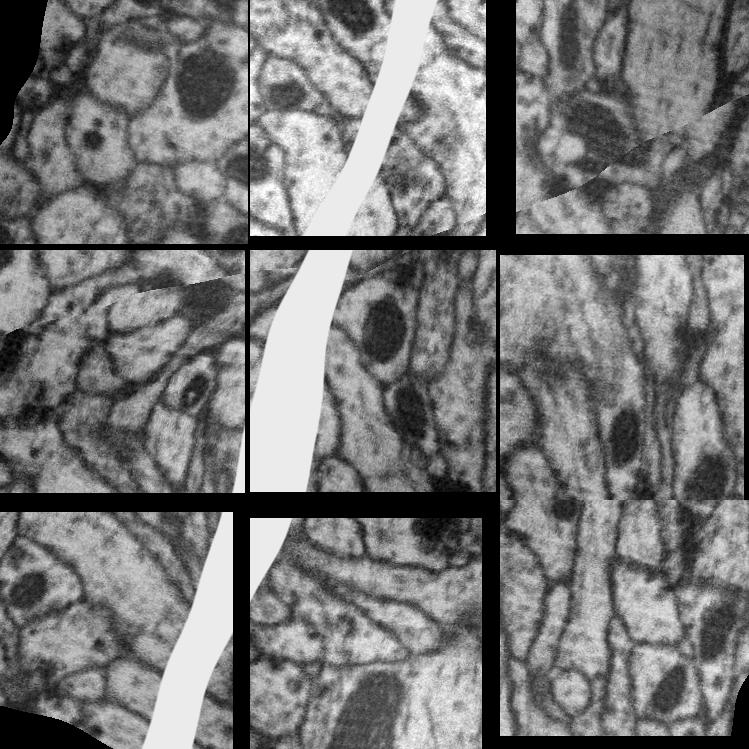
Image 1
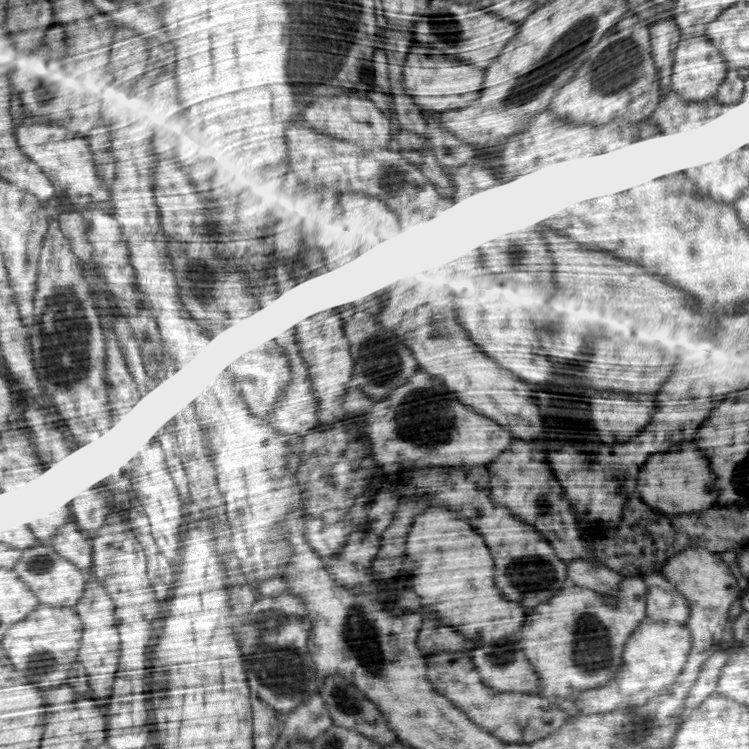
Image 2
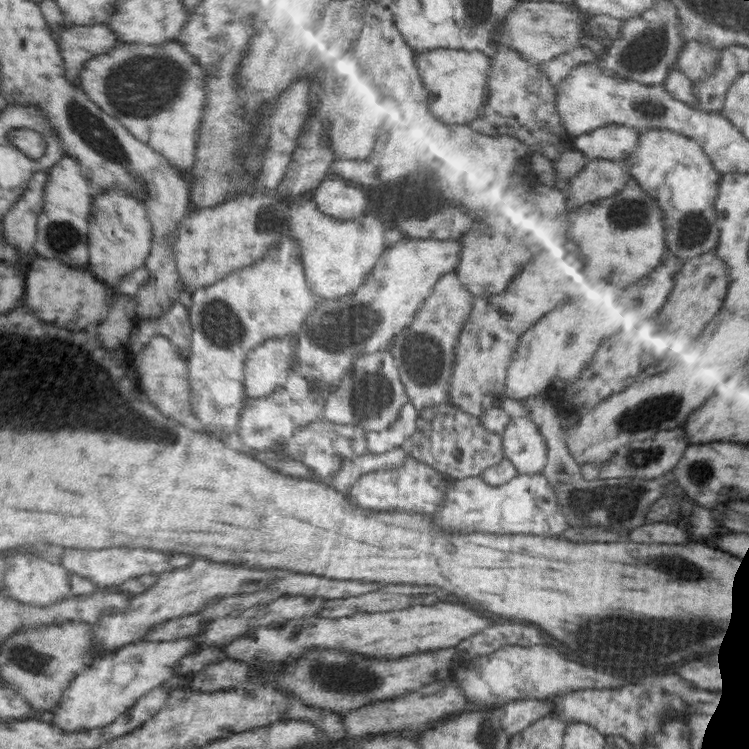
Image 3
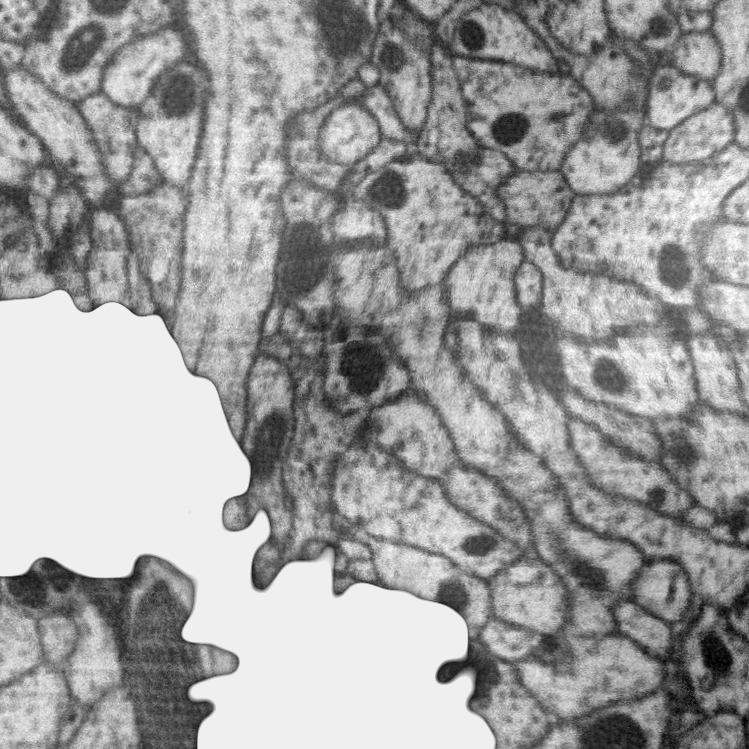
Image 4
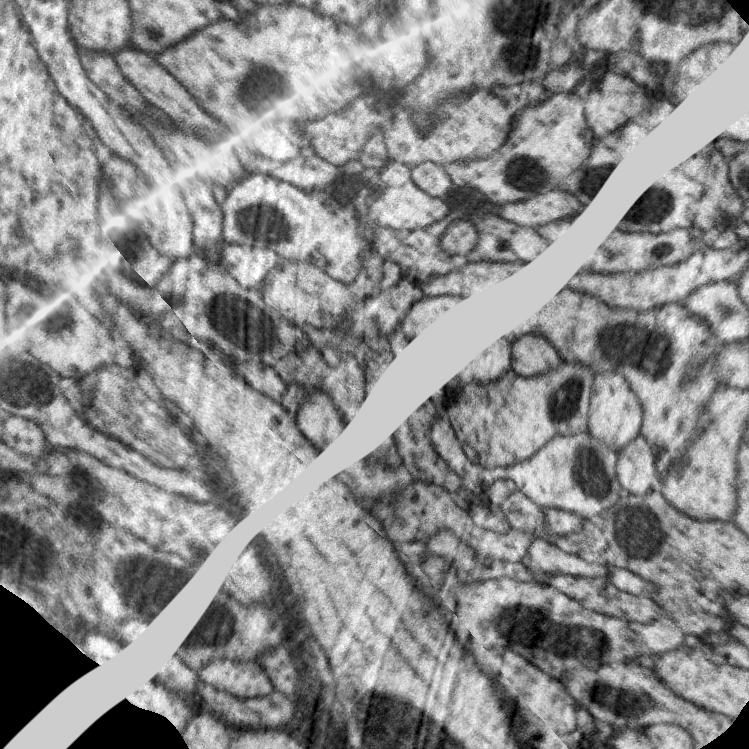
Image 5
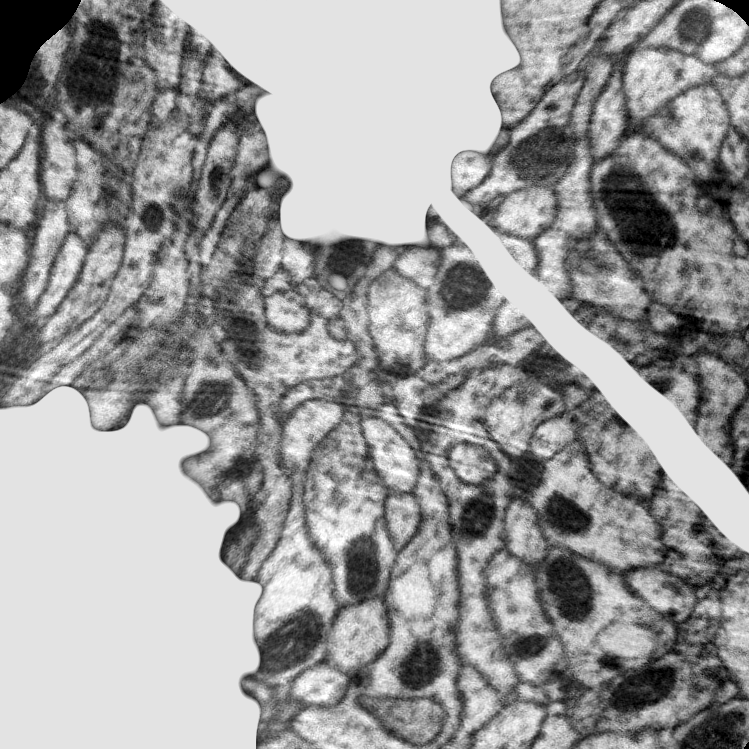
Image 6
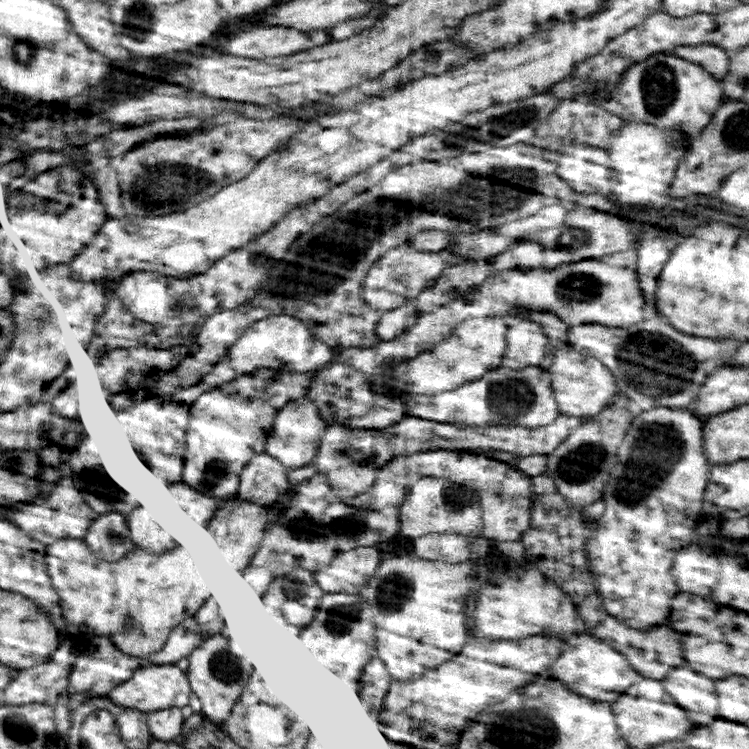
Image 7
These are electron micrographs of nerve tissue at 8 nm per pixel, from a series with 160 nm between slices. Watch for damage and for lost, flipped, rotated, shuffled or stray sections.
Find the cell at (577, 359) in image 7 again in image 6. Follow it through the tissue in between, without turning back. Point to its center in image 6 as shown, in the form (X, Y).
(526, 212)

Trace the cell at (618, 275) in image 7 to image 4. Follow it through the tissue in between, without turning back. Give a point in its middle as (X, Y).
(350, 135)

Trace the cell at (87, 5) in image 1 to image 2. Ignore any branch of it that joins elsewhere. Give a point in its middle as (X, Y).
(715, 740)

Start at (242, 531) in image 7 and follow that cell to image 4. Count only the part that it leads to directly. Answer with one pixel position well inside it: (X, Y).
(600, 568)

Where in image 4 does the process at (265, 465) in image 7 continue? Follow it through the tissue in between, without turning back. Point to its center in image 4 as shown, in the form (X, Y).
(471, 491)

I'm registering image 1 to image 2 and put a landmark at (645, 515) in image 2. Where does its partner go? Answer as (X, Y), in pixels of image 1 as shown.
(113, 215)

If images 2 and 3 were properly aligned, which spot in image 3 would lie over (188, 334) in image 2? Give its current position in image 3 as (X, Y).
(339, 563)

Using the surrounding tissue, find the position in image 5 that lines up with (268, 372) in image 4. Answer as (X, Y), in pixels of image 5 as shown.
(317, 408)

